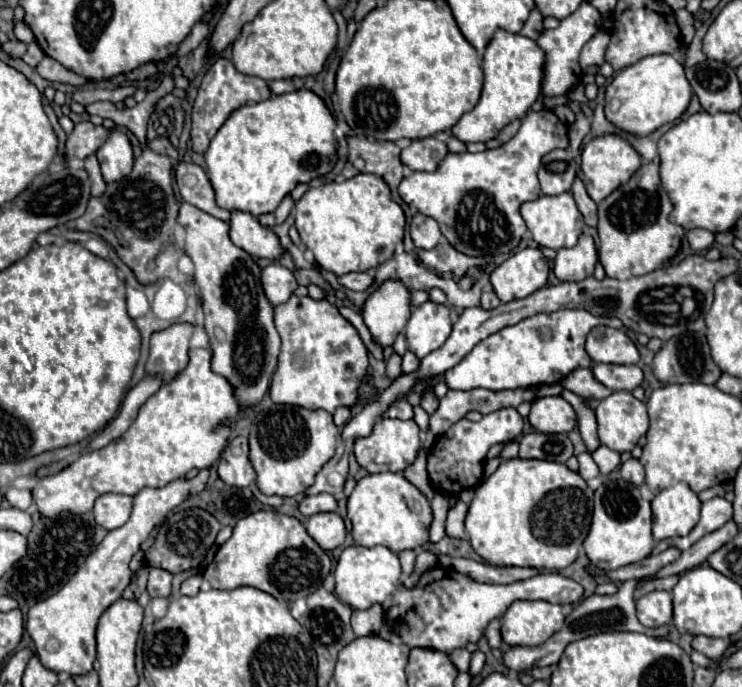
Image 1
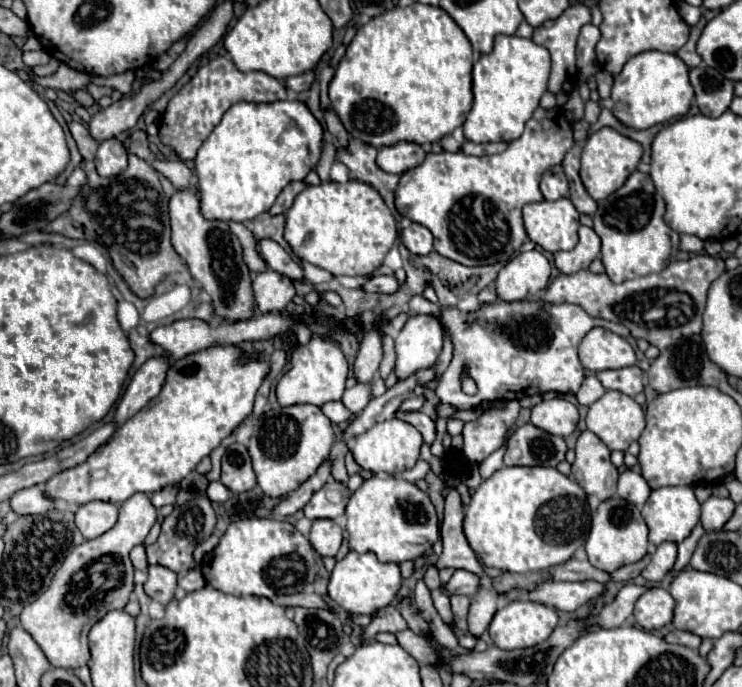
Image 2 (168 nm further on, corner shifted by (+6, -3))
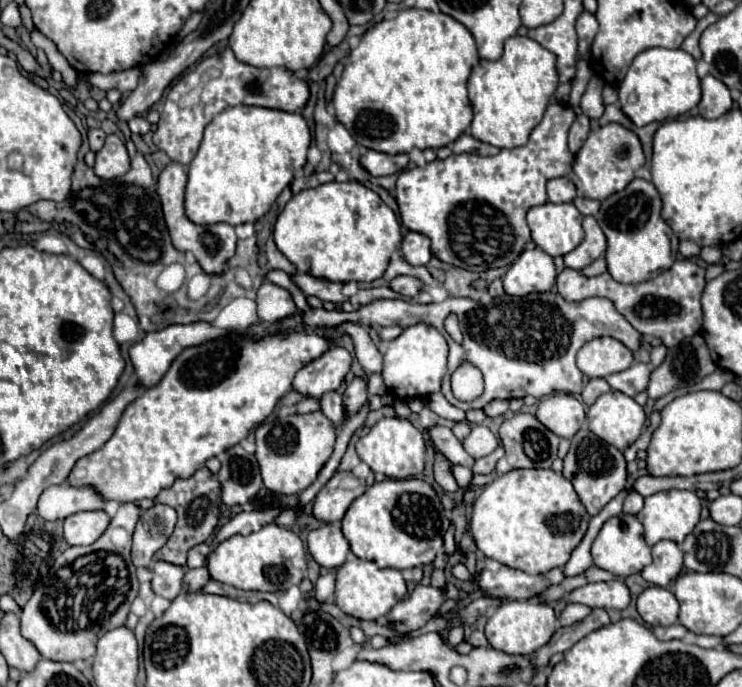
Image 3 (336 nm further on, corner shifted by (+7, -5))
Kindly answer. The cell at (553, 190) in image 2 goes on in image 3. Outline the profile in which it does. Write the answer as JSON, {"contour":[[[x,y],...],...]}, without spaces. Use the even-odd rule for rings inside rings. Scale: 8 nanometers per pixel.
{"contour":[[[555,177],[547,183],[547,195],[551,203],[569,203],[575,199],[575,185],[569,177]]]}

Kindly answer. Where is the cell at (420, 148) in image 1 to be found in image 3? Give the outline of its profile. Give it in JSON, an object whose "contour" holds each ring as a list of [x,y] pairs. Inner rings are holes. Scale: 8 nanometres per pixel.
{"contour":[[[367,151],[361,157],[361,165],[375,177],[401,173],[407,167],[407,163],[409,163],[409,155],[407,153],[387,155],[387,153],[379,153],[379,151]]]}

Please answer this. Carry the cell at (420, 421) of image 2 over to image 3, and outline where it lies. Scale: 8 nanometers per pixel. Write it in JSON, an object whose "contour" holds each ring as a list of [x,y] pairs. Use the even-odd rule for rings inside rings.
{"contour":[[[433,425],[433,427],[427,429],[427,433],[429,433],[429,439],[431,439],[433,447],[439,453],[443,453],[453,465],[463,465],[463,467],[471,467],[473,465],[473,457],[465,453],[463,445],[457,441],[457,437],[453,435],[451,429]]]}

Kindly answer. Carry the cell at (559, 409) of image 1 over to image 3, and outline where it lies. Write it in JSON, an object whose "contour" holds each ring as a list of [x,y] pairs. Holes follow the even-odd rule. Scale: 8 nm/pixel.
{"contour":[[[559,393],[539,403],[537,419],[557,437],[571,439],[585,421],[585,409],[577,397]]]}

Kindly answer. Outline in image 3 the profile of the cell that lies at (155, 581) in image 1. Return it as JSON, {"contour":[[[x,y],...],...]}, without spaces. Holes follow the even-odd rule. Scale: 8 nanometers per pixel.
{"contour":[[[157,561],[153,567],[153,581],[151,587],[157,595],[173,601],[181,593],[181,583],[183,583],[183,569],[165,561]]]}

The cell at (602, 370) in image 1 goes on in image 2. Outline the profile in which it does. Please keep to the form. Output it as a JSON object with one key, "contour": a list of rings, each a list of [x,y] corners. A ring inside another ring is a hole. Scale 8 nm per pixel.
{"contour":[[[636,365],[624,367],[624,369],[616,369],[616,371],[600,371],[598,379],[606,389],[614,389],[620,393],[626,393],[630,397],[638,395],[644,391],[644,383],[642,383],[642,369],[638,369]]]}

